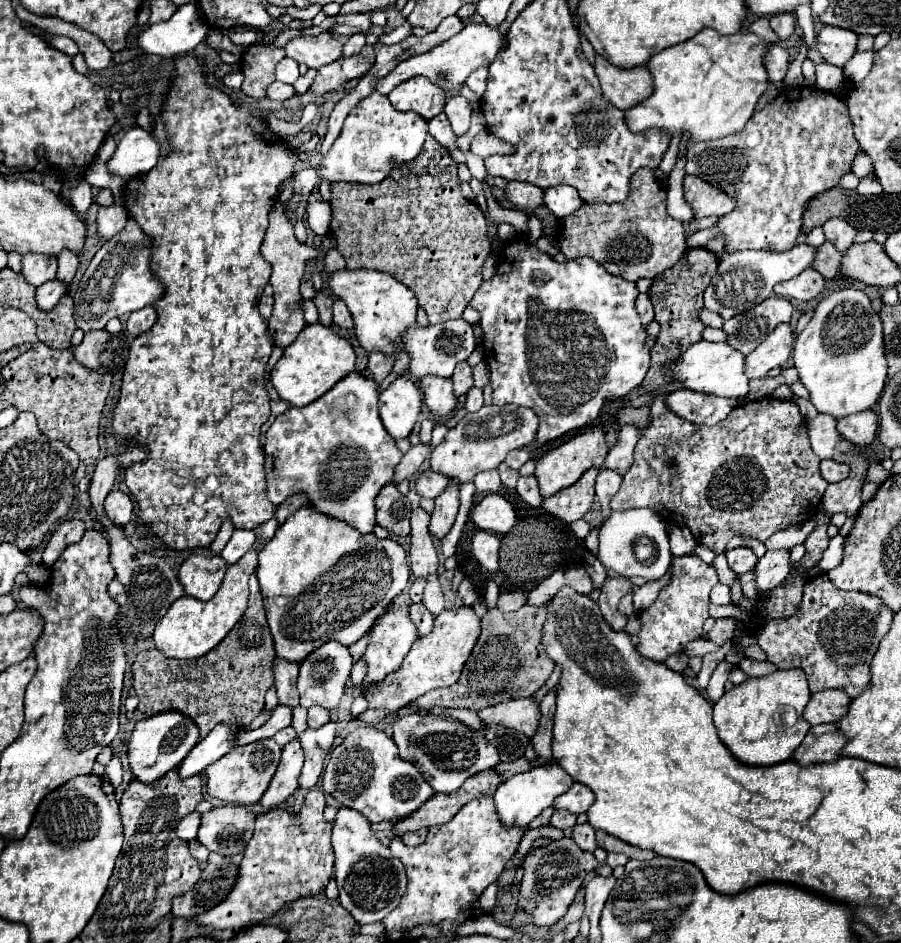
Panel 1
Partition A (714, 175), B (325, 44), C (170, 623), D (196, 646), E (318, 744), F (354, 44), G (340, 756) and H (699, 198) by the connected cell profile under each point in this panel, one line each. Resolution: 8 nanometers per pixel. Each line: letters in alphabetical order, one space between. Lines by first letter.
A
B
C D
E
F
G
H

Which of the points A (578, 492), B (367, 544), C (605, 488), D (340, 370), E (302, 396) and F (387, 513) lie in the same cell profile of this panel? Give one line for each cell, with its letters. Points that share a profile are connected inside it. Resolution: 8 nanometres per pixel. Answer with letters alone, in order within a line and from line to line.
A
B
C
D E
F

